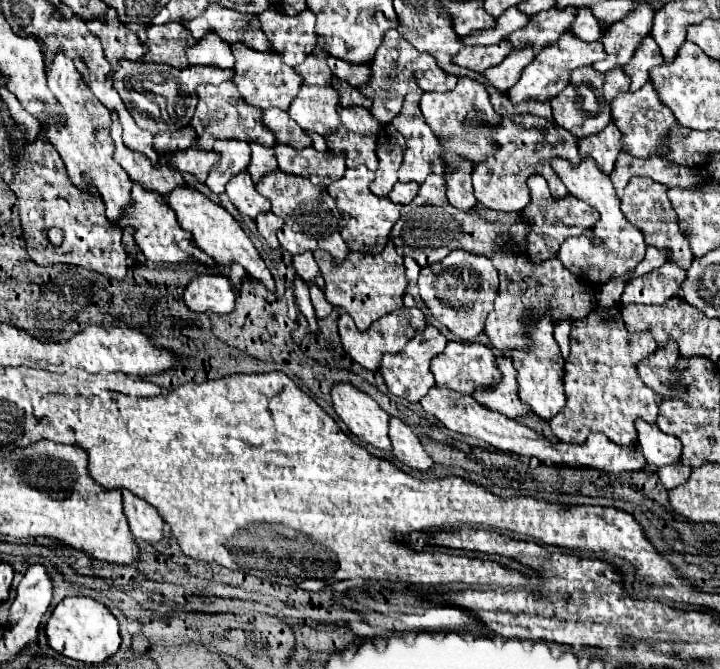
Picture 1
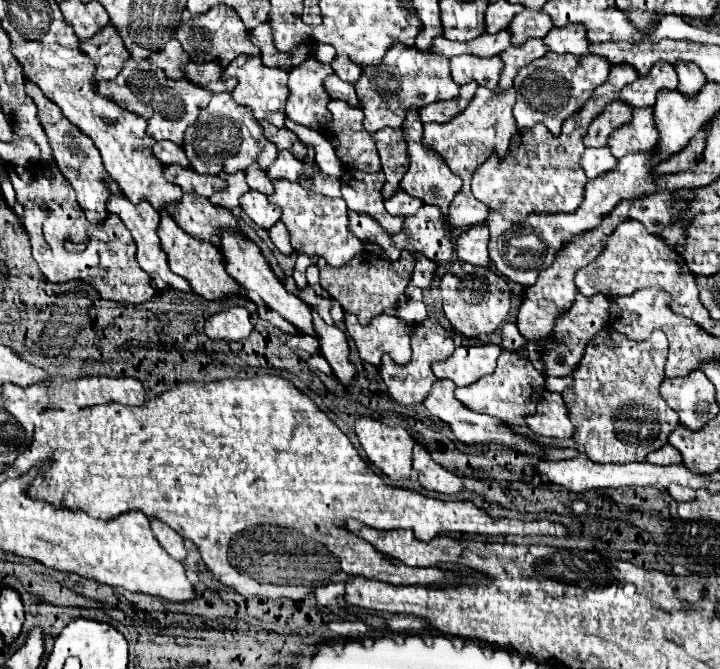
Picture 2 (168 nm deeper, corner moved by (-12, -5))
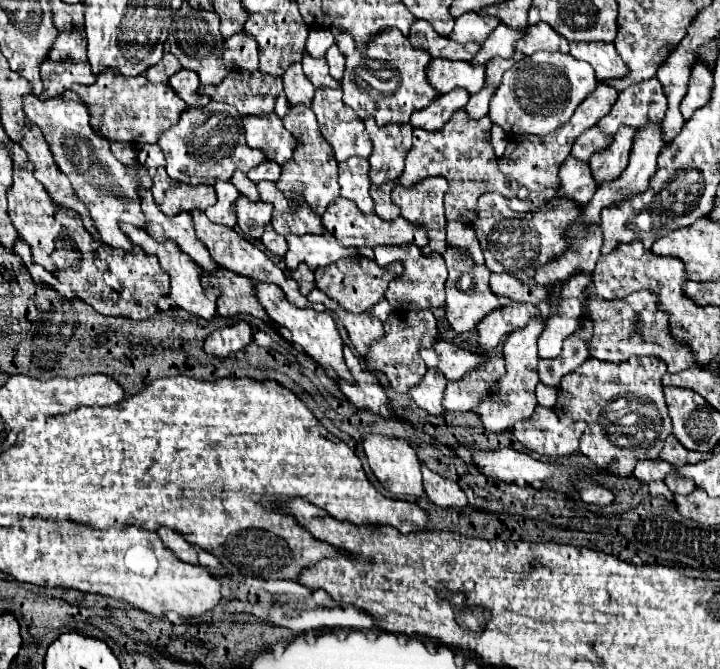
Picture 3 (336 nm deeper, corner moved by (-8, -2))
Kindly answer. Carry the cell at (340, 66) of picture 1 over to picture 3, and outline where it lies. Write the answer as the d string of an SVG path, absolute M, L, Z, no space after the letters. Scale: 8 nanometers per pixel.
M336 44L328 48L328 52L326 52L326 62L328 62L328 68L330 68L330 76L332 76L334 80L342 80L342 74L344 74L344 56L342 56L342 52L336 48Z

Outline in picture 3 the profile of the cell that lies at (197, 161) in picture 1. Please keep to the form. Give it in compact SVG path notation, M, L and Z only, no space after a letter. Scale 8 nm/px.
M156 168L152 186L152 196L158 208L166 216L176 216L180 212L194 212L194 210L206 210L216 202L214 188L206 186L186 186L178 180L172 180L164 168Z

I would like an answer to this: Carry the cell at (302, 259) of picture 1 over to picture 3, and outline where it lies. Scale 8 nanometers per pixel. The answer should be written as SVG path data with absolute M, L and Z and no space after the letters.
M300 264L294 272L290 272L290 276L298 282L300 286L300 292L306 296L310 292L310 288L314 286L314 272L306 266L306 264Z

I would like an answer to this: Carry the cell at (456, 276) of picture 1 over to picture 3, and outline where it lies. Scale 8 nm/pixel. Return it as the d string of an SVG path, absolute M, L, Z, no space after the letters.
M448 246L448 250L442 254L448 266L448 280L446 280L446 322L450 324L450 328L458 334L470 332L476 328L476 324L494 308L500 308L500 300L498 296L490 290L488 278L490 272L486 266L476 264L472 260L472 256L456 246Z

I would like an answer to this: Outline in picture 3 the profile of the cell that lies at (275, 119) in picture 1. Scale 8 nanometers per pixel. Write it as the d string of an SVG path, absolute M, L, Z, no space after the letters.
M276 112L260 116L244 116L242 126L246 132L248 146L262 150L266 154L266 160L274 160L280 166L290 160L296 148L296 140L282 126L282 120L278 118Z

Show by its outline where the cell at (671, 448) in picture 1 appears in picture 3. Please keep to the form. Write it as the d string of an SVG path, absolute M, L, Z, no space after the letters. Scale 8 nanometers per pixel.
M640 460L640 464L636 464L634 468L634 480L642 486L654 482L654 480L664 480L664 476L672 472L670 464L664 464L662 460Z

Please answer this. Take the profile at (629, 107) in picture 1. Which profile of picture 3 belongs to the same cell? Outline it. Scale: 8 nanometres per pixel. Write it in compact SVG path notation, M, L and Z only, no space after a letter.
M620 128L612 144L604 152L598 152L596 156L592 156L590 168L598 186L604 182L616 180L624 172L628 164L628 154L632 148L632 138L634 138L632 128Z

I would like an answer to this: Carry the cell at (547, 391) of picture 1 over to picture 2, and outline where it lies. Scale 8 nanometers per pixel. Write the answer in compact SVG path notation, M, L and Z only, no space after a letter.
M552 391L542 393L538 409L532 417L526 419L526 425L534 433L548 437L572 437L574 431L562 393L552 393Z

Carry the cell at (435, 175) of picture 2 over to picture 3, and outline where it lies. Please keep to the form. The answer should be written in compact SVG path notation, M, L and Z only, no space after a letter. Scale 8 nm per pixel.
M432 178L422 180L416 184L416 188L396 188L392 190L392 202L400 208L400 216L408 222L414 222L414 226L420 226L428 234L428 244L422 250L424 256L430 256L432 252L442 254L446 244L446 218L444 218L444 206L442 196L448 188L448 182L444 178Z

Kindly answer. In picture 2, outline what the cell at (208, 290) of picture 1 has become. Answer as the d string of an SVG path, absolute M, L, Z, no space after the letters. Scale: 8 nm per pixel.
M232 305L224 311L210 315L204 323L204 331L212 339L240 341L240 339L248 337L248 333L252 331L250 315L242 305Z

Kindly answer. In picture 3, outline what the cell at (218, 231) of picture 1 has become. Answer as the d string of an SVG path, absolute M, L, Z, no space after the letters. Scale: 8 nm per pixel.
M256 284L256 294L258 294L260 304L268 312L268 316L278 326L284 326L292 334L292 344L300 352L308 354L322 368L332 368L338 378L342 378L346 382L354 382L354 378L348 372L346 362L344 362L344 354L342 354L344 344L342 344L342 338L340 338L340 334L336 330L336 324L334 324L334 320L332 320L332 316L328 312L314 312L310 308L296 308L296 306L288 304L288 300L284 300L284 294L278 288L272 288L272 284Z

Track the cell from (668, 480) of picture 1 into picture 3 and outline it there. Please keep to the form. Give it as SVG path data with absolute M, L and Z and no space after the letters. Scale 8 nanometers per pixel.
M676 470L670 472L670 474L664 478L664 484L670 488L672 494L690 494L690 492L696 488L696 484L694 484L690 478L678 476Z

